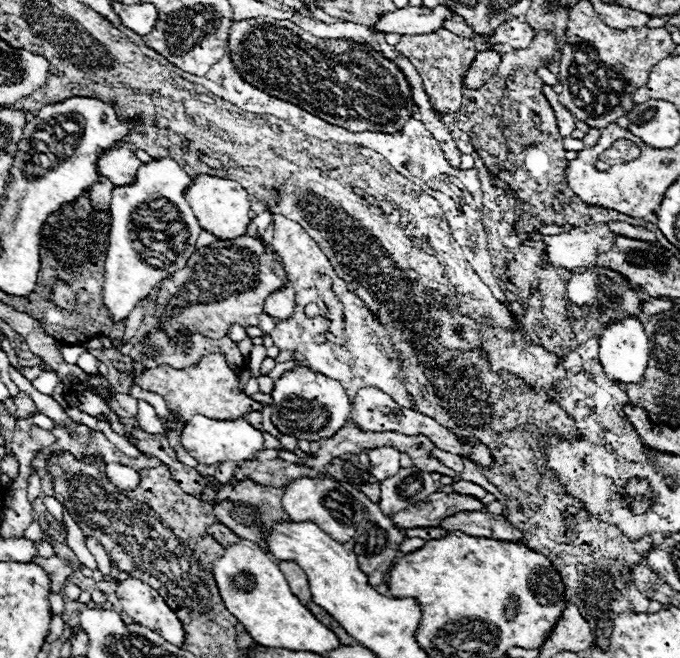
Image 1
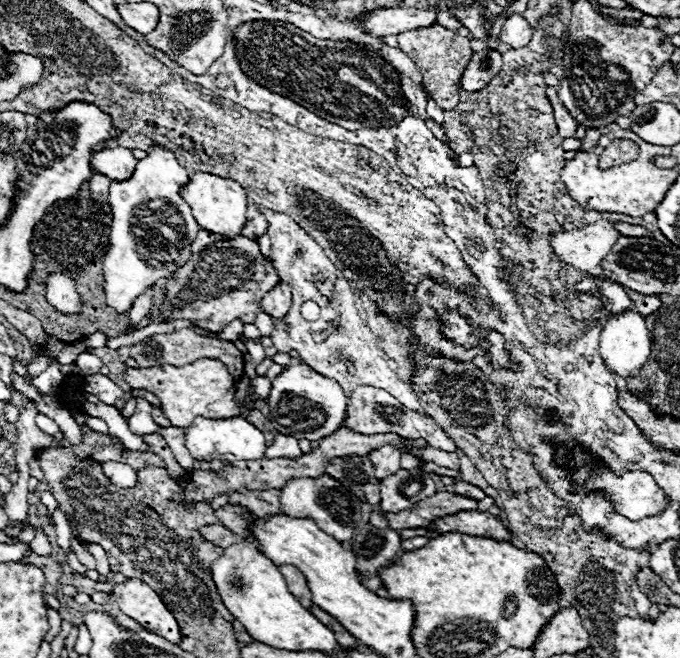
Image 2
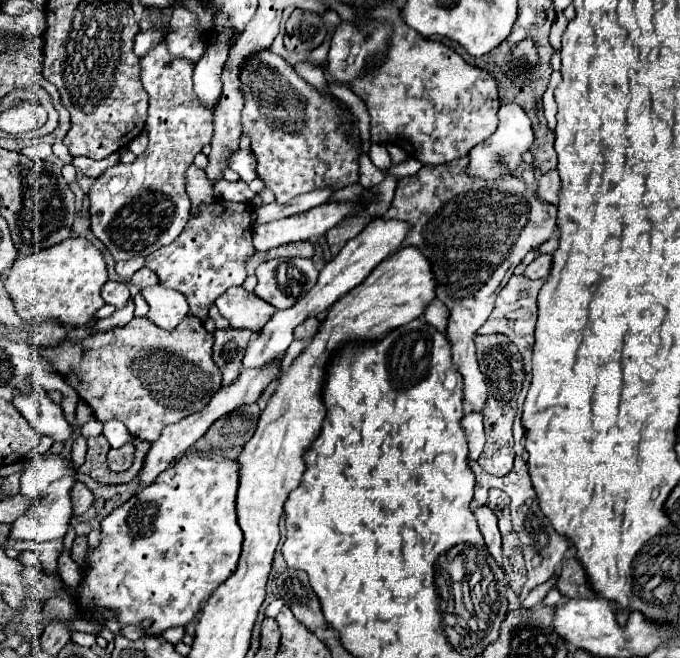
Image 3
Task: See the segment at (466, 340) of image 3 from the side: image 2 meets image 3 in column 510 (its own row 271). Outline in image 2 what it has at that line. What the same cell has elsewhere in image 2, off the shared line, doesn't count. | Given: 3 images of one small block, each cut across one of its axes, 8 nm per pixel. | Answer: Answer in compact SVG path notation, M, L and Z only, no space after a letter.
M234 238L226 242L212 242L200 252L192 254L190 260L174 272L174 278L164 288L160 316L164 320L186 318L212 332L222 332L234 318L242 318L244 324L254 322L260 308L262 296L278 284L278 274L264 260L258 242L250 238Z

